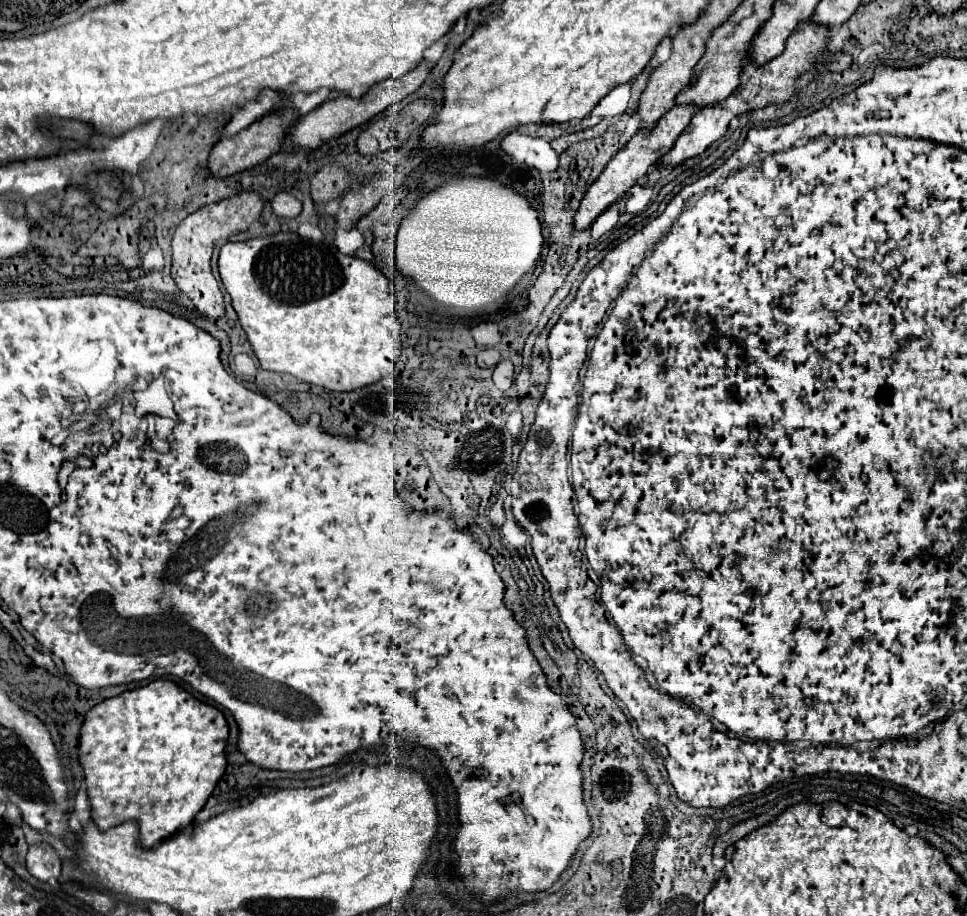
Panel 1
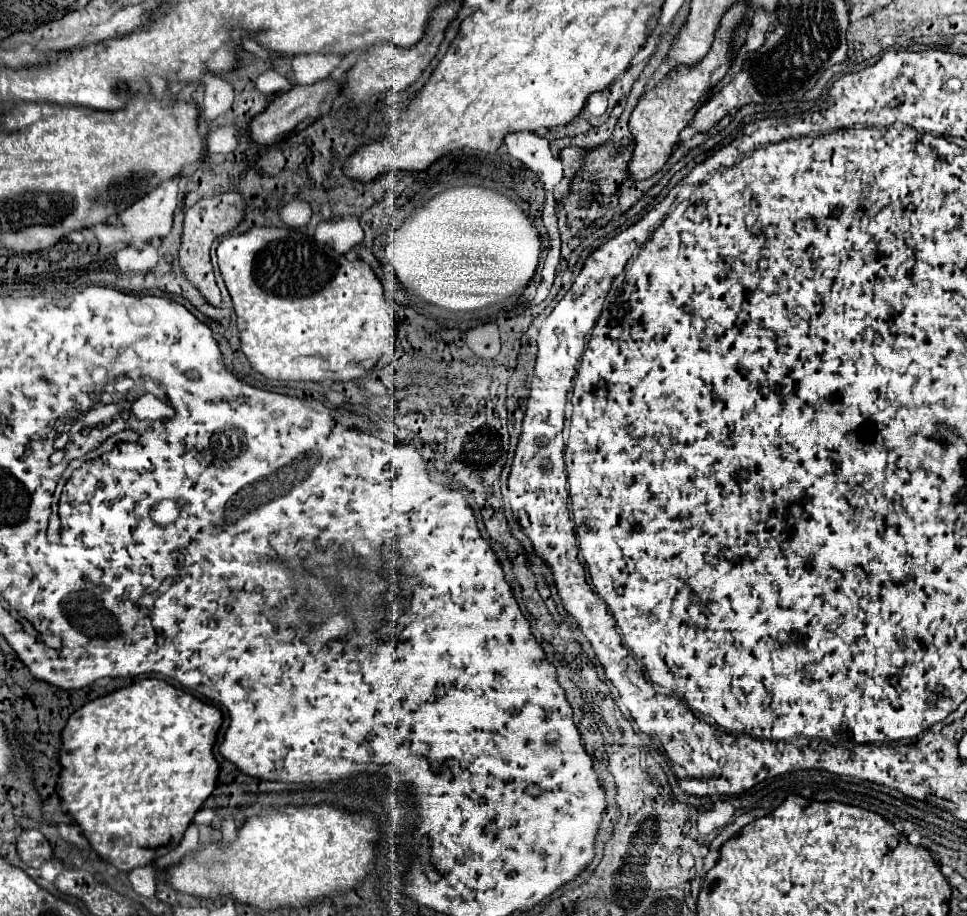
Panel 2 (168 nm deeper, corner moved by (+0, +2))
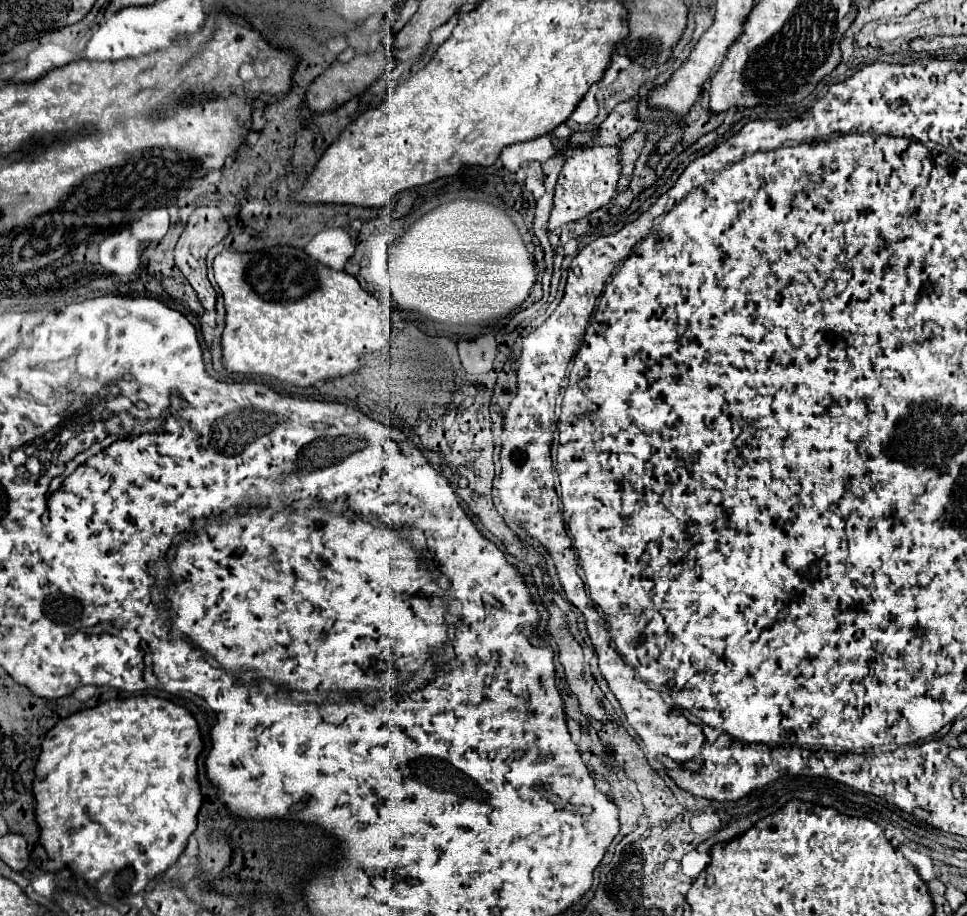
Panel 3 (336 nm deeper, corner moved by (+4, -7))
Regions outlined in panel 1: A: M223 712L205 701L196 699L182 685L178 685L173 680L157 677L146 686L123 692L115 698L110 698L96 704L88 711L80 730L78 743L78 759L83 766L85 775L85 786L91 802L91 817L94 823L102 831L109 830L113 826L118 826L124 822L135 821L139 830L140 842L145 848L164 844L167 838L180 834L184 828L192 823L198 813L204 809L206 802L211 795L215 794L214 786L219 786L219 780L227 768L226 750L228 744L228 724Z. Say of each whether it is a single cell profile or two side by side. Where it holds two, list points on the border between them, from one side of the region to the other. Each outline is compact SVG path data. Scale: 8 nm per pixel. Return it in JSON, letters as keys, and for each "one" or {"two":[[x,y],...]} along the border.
{"A":"one"}

